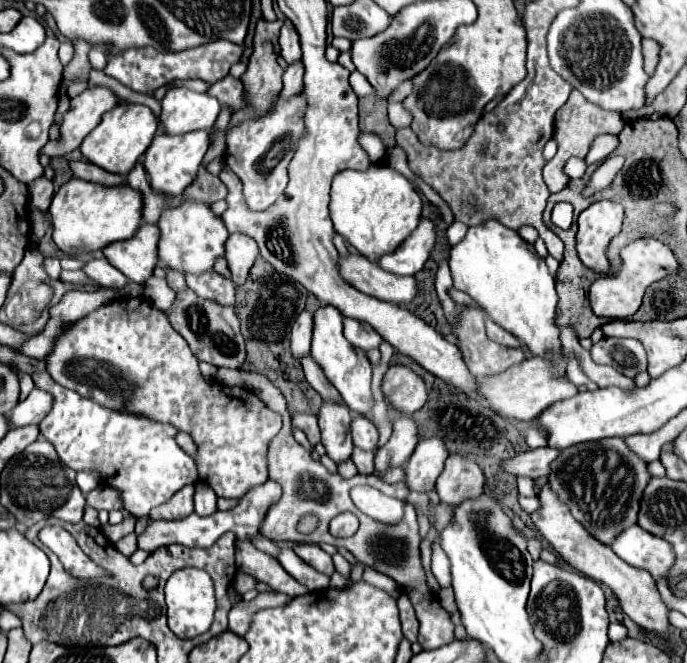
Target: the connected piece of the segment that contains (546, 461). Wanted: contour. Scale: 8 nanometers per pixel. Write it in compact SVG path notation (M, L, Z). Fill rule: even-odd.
M545 446L537 450L527 450L523 454L517 454L515 458L509 458L503 462L503 470L515 476L529 476L529 478L547 478L551 462L557 458L561 450Z

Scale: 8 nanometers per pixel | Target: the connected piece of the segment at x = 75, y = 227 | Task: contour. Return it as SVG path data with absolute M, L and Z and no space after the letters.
M71 178L55 192L49 212L53 222L53 240L59 250L67 254L95 252L111 242L135 236L135 230L143 224L143 196L129 184L101 186L97 182Z

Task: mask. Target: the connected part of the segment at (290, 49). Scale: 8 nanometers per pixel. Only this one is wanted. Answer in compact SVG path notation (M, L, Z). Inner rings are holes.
M287 20L285 26L281 28L279 34L279 46L281 46L281 56L287 64L299 62L301 60L301 46L299 46L299 36L293 30L293 24Z

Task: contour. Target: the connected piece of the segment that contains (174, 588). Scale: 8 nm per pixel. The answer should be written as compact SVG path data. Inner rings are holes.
M181 568L177 570L165 584L165 600L167 600L167 616L169 616L169 628L173 634L179 638L195 638L203 634L211 622L213 622L213 612L215 612L215 594L213 594L213 580L199 568ZM189 606L189 616L183 622L177 624L177 612L179 608Z

